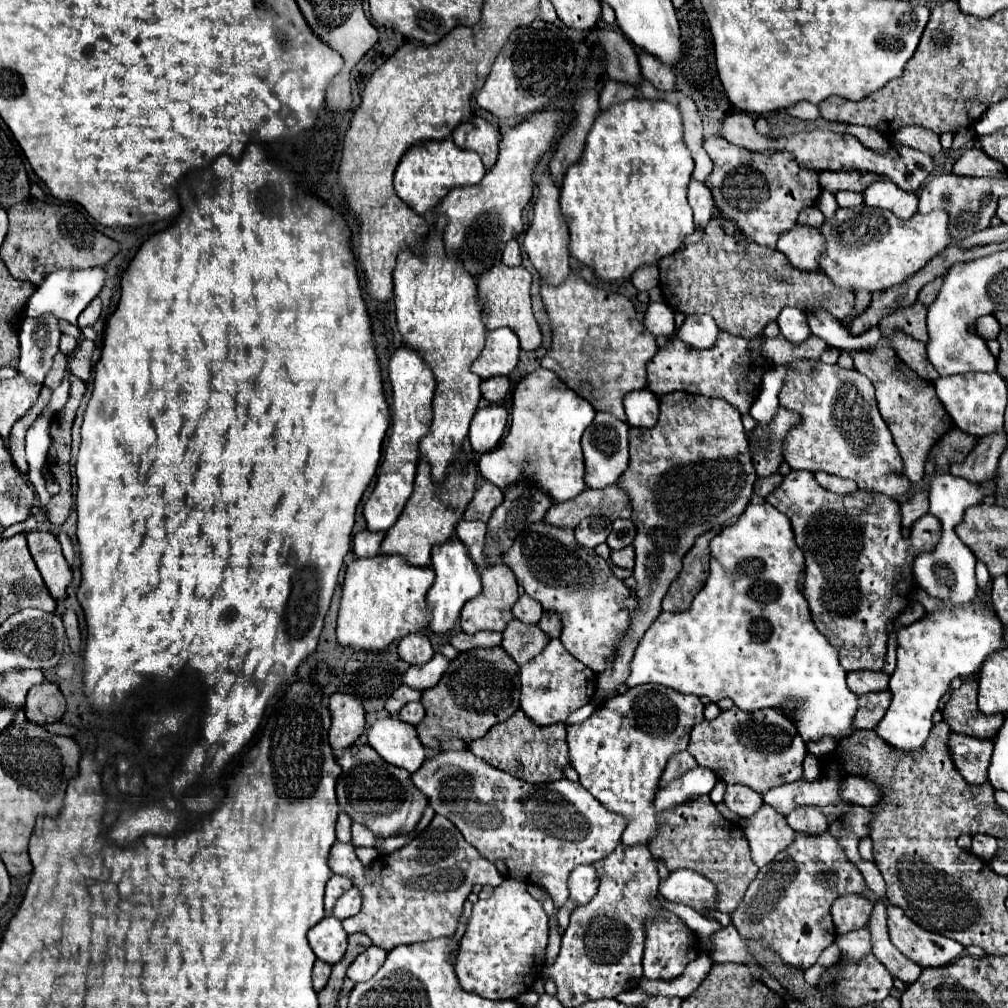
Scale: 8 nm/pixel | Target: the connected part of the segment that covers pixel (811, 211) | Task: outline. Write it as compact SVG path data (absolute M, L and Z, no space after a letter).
M810 205L810 207L806 207L806 209L800 211L798 223L810 225L810 227L820 227L824 223L824 215L822 215L822 211L816 205Z

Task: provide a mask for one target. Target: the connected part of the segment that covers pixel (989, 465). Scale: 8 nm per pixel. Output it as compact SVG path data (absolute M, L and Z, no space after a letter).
M994 433L982 437L974 451L964 459L964 463L956 463L950 467L954 477L962 477L970 483L988 483L996 475L998 457L1006 447L1006 433Z

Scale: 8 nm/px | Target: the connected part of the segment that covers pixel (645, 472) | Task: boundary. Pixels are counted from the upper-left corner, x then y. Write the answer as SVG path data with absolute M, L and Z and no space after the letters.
M682 391L668 393L660 399L658 423L652 429L630 427L628 437L630 437L630 465L620 475L618 487L626 491L632 501L632 521L638 529L638 535L632 543L636 549L634 579L638 585L632 591L640 599L640 609L632 619L628 635L624 635L624 639L620 641L614 659L608 661L606 671L598 675L596 693L610 693L610 695L616 695L618 685L622 685L630 675L630 661L634 649L640 643L646 629L658 617L660 601L666 589L670 587L670 583L674 581L674 577L678 577L678 573L682 571L682 559L688 553L688 549L694 545L696 537L724 525L730 517L738 517L750 503L750 497L754 493L754 481L756 481L752 453L748 447L748 435L742 427L740 413L724 399L710 399L710 397L690 395Z

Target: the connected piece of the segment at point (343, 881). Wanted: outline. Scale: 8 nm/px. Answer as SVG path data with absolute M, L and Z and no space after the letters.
M334 875L328 885L326 885L326 897L324 897L324 905L326 905L326 913L332 915L332 909L338 901L338 897L348 891L352 887L352 883L346 879L346 877L340 877L340 875Z

